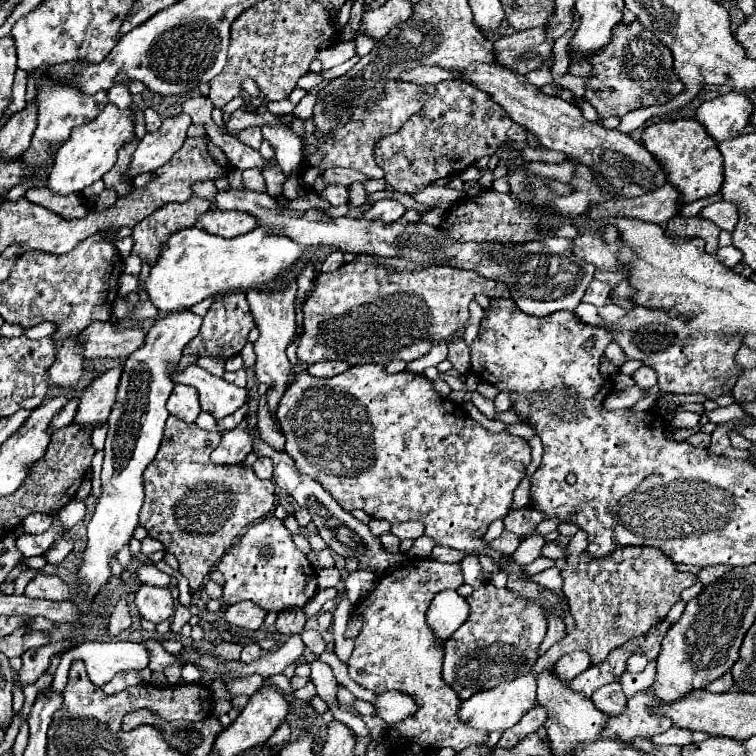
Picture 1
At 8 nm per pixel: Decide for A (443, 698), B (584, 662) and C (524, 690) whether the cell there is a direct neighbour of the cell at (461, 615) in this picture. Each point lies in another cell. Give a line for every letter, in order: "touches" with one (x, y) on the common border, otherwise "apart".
A: touches (427, 611)
B: apart
C: apart

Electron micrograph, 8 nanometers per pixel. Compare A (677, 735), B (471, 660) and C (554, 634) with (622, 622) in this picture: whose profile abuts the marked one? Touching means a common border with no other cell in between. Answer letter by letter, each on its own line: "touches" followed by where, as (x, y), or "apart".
A: apart
B: touches (534, 663)
C: touches (553, 644)

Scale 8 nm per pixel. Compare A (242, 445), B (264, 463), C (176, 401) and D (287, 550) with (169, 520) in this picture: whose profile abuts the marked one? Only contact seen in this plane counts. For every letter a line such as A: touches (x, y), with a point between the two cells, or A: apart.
A: touches (216, 462)
B: touches (257, 476)
C: touches (181, 420)
D: touches (241, 537)

